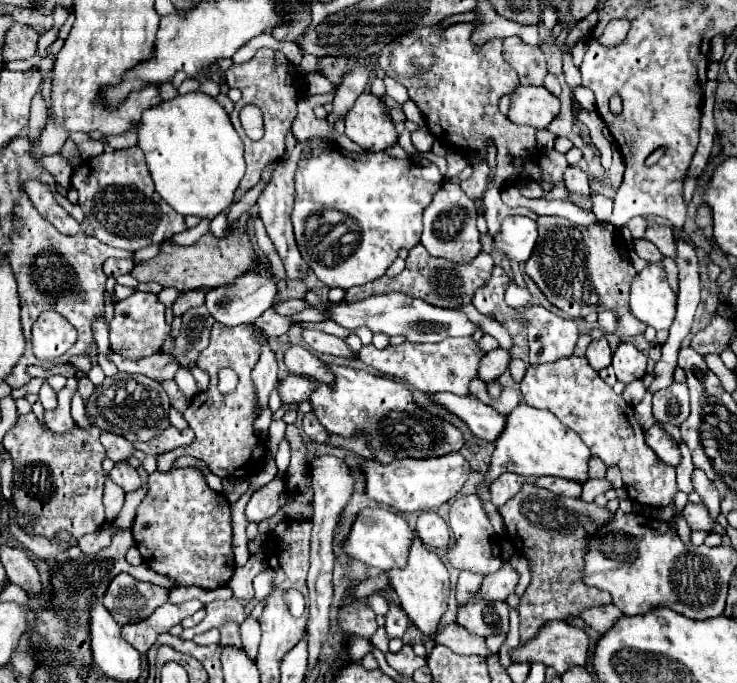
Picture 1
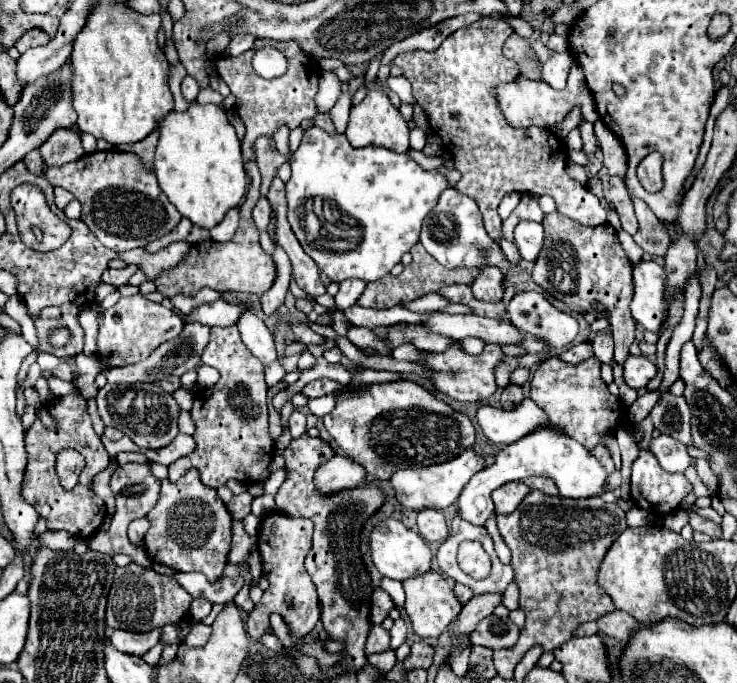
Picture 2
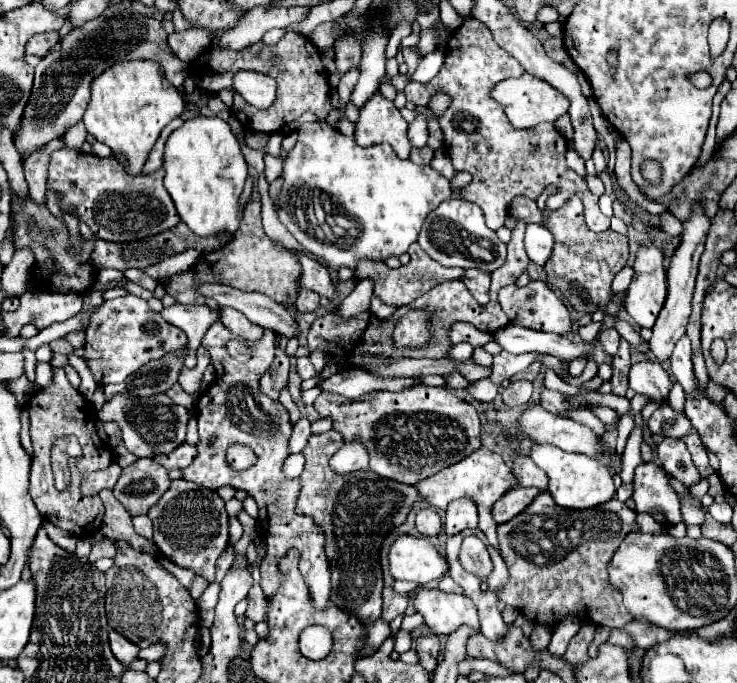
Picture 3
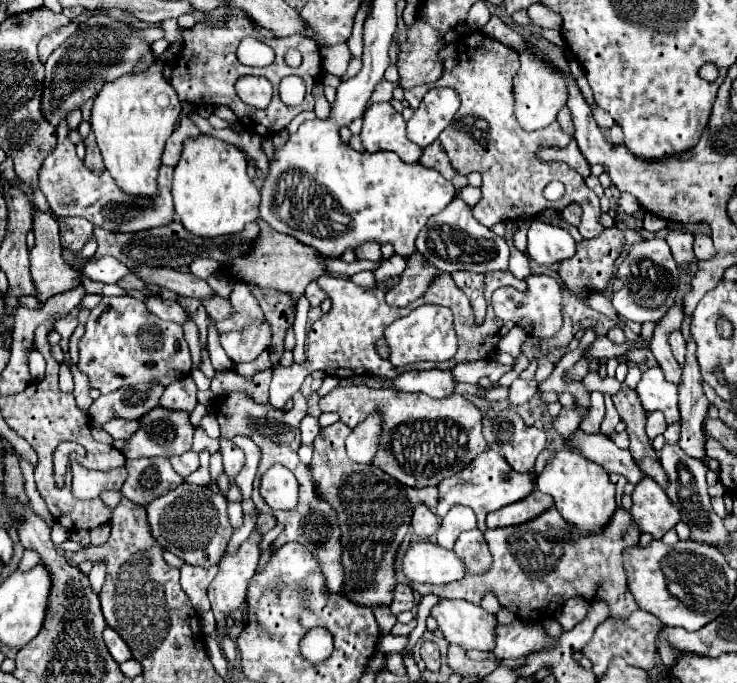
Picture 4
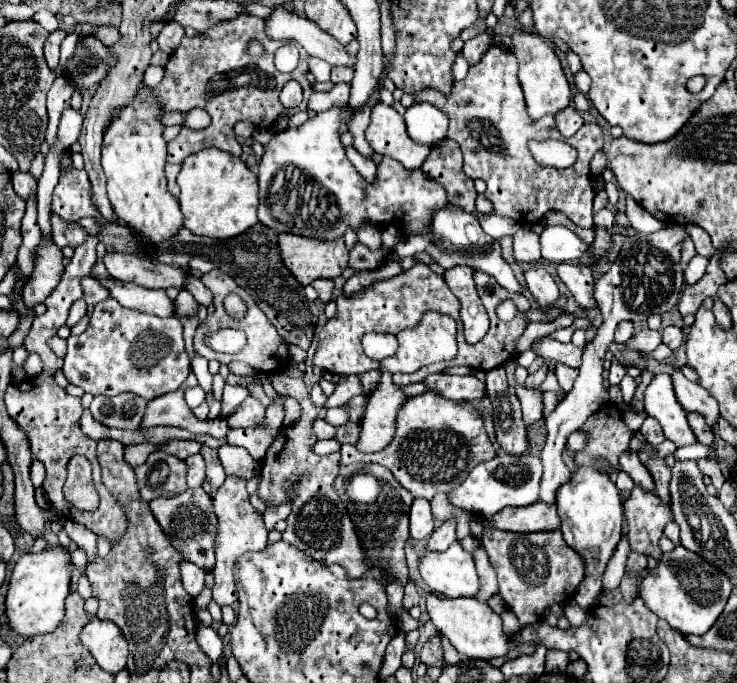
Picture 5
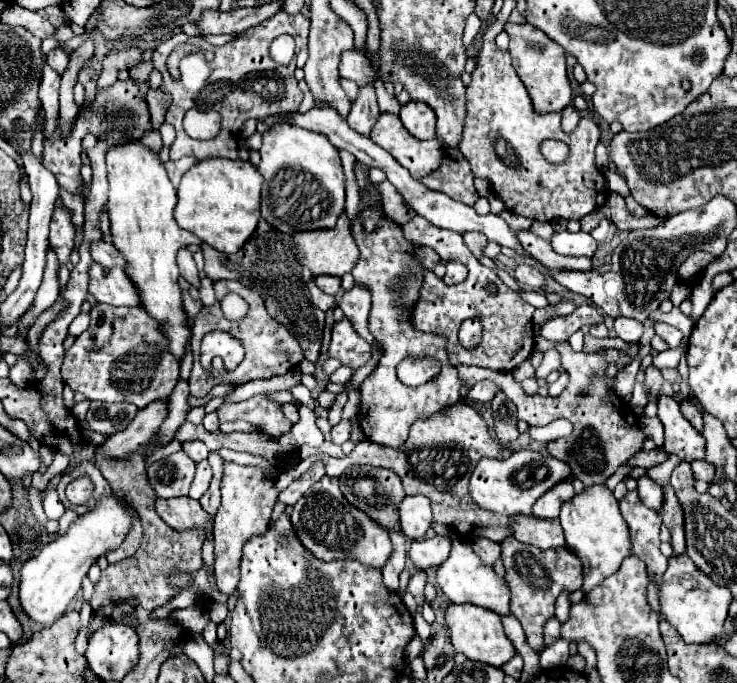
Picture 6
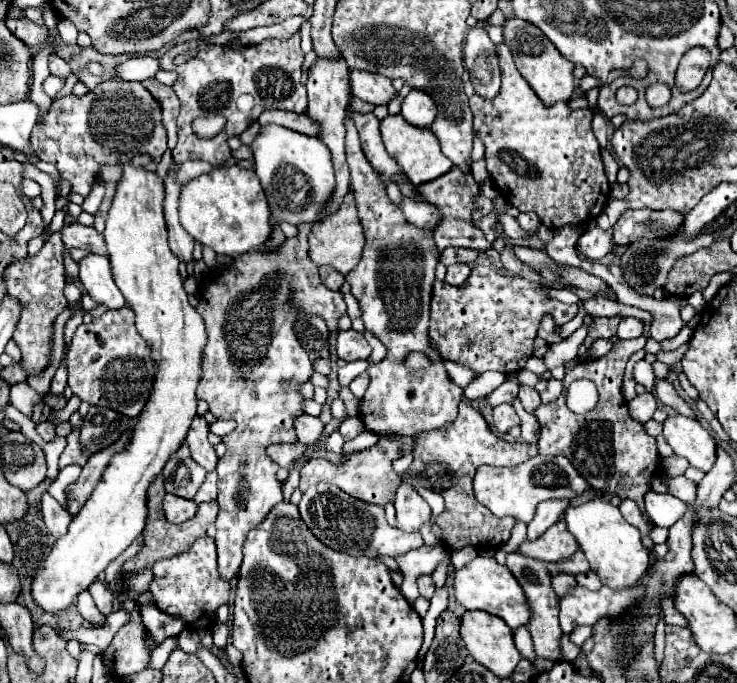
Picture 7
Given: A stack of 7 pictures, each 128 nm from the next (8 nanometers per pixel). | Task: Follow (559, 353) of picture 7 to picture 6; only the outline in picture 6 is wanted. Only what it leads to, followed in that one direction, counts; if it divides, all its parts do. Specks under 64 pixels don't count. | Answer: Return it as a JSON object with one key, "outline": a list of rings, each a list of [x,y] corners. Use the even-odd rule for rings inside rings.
{"outline":[[[548,350],[546,354],[544,354],[544,360],[542,360],[542,364],[540,364],[540,368],[536,370],[536,378],[540,380],[544,380],[552,370],[558,370],[560,368],[560,354],[556,352],[556,350]]]}

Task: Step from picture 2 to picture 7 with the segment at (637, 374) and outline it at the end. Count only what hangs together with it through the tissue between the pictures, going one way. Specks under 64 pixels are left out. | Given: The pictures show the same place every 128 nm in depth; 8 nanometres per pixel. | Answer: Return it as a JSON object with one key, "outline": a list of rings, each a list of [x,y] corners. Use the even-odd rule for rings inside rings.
{"outline":[[[680,414],[668,416],[664,420],[664,438],[674,454],[686,458],[694,468],[708,472],[716,462],[716,440],[698,420]]]}

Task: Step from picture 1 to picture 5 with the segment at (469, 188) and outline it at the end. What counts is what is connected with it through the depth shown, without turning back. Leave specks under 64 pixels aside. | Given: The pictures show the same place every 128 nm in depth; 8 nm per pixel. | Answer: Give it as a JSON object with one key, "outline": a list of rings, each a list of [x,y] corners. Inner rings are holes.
{"outline":[[[494,44],[486,50],[478,64],[470,66],[464,80],[452,84],[450,94],[424,88],[414,94],[414,102],[432,102],[446,110],[450,116],[448,138],[458,142],[464,154],[464,174],[470,178],[482,178],[488,186],[484,196],[492,202],[490,214],[512,218],[518,224],[536,224],[546,212],[558,210],[564,212],[576,226],[592,228],[594,188],[590,182],[590,160],[602,148],[602,130],[598,124],[584,124],[572,138],[566,140],[578,150],[574,166],[564,170],[538,166],[528,150],[528,142],[548,138],[564,140],[564,136],[558,132],[554,116],[544,116],[540,122],[532,122],[526,116],[524,94],[516,70],[516,56],[512,56],[508,48],[504,50]]]}

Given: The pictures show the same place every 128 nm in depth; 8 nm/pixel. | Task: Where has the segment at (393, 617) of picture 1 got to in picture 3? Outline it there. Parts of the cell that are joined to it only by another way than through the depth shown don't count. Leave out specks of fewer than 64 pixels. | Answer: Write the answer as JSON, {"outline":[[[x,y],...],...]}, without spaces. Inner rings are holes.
{"outline":[[[400,628],[400,630],[396,630],[396,634],[394,634],[394,650],[398,652],[398,654],[402,654],[402,652],[406,652],[406,650],[410,650],[410,632],[408,630],[404,630],[404,628]]]}

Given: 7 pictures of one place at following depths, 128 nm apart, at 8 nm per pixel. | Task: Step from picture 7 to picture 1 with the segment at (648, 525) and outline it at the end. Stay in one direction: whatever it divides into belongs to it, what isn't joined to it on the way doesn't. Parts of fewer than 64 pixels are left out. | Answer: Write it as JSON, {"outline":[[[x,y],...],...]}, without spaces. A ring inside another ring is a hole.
{"outline":[[[570,356],[554,364],[530,366],[520,382],[520,392],[528,406],[550,410],[564,426],[578,432],[592,456],[598,456],[606,466],[618,466],[630,500],[652,508],[672,502],[678,492],[674,468],[656,460],[656,454],[644,442],[644,430],[634,420],[634,408],[600,380],[586,358]]]}

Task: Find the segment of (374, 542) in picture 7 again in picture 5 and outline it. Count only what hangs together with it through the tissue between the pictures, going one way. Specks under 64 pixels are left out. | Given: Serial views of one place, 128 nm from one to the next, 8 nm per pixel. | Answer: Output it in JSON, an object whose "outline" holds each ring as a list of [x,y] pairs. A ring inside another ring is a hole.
{"outline":[[[280,374],[280,378],[276,378],[274,384],[278,390],[284,390],[284,394],[298,400],[298,404],[302,406],[302,416],[294,424],[280,428],[278,434],[274,436],[270,448],[266,450],[262,458],[260,482],[258,482],[256,494],[266,498],[268,506],[282,504],[282,502],[292,504],[292,512],[288,516],[288,528],[282,534],[282,538],[288,544],[294,544],[300,550],[310,550],[316,556],[316,560],[322,564],[342,566],[348,572],[348,578],[360,578],[368,572],[368,566],[364,564],[366,558],[362,554],[362,548],[354,532],[354,526],[348,518],[348,512],[332,488],[332,482],[339,471],[340,452],[328,454],[328,456],[316,456],[310,452],[310,446],[316,442],[316,438],[310,434],[310,422],[316,420],[316,406],[310,400],[304,380]],[[290,476],[296,476],[298,480],[294,488],[284,488],[282,484]],[[268,486],[274,486],[272,494],[266,492]]]}

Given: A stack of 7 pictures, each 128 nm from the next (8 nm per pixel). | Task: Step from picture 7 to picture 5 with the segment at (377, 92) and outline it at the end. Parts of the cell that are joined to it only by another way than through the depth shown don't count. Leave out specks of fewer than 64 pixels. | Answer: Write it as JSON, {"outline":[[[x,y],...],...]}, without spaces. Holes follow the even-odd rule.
{"outline":[[[274,6],[264,18],[266,34],[272,40],[294,40],[310,56],[326,60],[330,66],[354,66],[346,48],[328,36],[316,22],[286,10],[284,6]]]}

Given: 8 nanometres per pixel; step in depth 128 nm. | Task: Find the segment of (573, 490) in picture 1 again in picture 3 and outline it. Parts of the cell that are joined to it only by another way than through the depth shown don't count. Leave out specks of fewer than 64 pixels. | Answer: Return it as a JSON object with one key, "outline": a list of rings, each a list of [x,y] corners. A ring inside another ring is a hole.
{"outline":[[[526,456],[514,458],[512,472],[514,472],[516,482],[520,486],[536,486],[540,492],[548,490],[548,478],[544,476],[544,472],[530,458],[526,458]]]}

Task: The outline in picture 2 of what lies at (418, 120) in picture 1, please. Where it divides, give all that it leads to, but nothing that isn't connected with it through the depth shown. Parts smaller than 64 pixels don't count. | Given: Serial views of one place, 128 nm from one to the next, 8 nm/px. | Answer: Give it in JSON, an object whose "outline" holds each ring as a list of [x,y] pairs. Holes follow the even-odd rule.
{"outline":[[[390,76],[388,80],[382,83],[376,77],[373,82],[378,85],[384,85],[384,87],[390,88],[392,92],[396,92],[404,104],[410,104],[410,106],[416,104],[416,100],[414,100],[414,96],[412,96],[412,92],[410,92],[410,82],[408,82],[406,78],[402,78],[402,76],[400,76],[400,78],[392,78],[392,76]]]}

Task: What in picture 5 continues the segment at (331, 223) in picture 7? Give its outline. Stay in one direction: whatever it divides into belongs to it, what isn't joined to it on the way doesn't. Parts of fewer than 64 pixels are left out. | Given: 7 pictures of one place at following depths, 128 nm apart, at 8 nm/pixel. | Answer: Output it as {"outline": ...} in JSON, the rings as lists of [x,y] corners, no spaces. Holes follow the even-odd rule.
{"outline":[[[278,234],[278,246],[284,266],[292,270],[302,286],[318,278],[336,278],[348,266],[348,250],[342,238],[322,242],[296,234]]]}

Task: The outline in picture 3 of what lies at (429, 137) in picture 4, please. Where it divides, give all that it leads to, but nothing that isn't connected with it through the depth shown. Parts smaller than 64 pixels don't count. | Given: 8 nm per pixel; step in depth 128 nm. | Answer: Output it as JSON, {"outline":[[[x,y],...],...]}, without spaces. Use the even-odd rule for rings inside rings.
{"outline":[[[440,94],[440,96],[434,96],[432,98],[432,102],[429,103],[429,108],[432,110],[436,119],[441,116],[446,108],[451,103],[451,98],[449,96],[444,96],[444,94]],[[422,114],[408,126],[408,138],[410,138],[410,144],[416,146],[416,148],[426,146],[426,142],[428,142],[428,126],[426,126],[426,118]]]}

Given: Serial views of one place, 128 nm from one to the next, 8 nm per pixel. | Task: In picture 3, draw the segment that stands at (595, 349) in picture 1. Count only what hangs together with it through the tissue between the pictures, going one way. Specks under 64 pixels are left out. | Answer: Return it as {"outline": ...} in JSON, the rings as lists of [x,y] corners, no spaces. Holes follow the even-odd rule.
{"outline":[[[608,328],[608,330],[602,330],[600,336],[598,336],[598,342],[602,344],[604,352],[608,356],[614,356],[616,350],[618,350],[618,342],[620,342],[620,334],[616,332],[616,328]]]}

